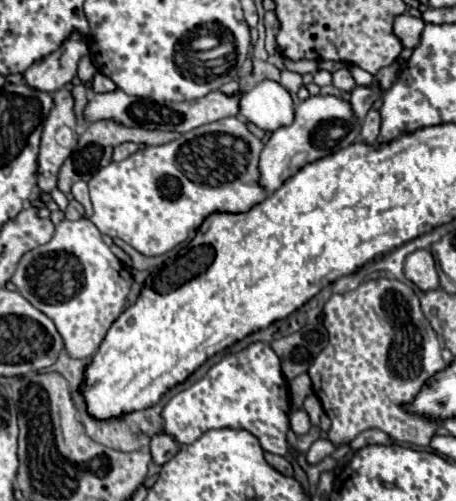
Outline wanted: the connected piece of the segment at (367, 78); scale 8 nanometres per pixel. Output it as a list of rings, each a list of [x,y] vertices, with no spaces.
[[[351,66],[351,74],[353,74],[355,82],[361,84],[361,86],[371,86],[371,84],[373,84],[373,74],[361,70],[359,66]]]

